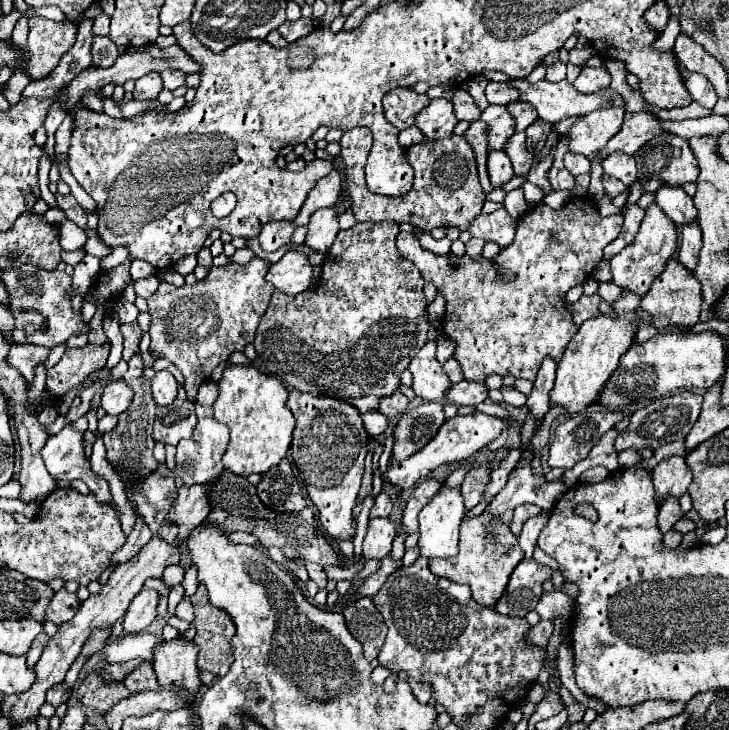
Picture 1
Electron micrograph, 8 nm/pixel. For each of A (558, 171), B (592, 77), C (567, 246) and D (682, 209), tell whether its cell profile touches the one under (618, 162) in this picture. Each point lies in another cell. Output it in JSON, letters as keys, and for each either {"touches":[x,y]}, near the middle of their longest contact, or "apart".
{"A":"apart","B":"apart","C":"apart","D":"apart"}

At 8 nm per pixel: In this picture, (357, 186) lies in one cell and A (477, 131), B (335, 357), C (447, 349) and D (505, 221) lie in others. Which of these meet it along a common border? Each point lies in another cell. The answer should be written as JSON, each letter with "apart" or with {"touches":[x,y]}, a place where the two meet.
{"A":{"touches":[476,165]},"B":{"touches":[379,221]},"C":"apart","D":{"touches":[472,220]}}

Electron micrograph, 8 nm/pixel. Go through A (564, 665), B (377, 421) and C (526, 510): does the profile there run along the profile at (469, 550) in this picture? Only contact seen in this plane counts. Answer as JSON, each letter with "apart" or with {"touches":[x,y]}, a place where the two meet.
{"A":"apart","B":"apart","C":{"touches":[512,530]}}

